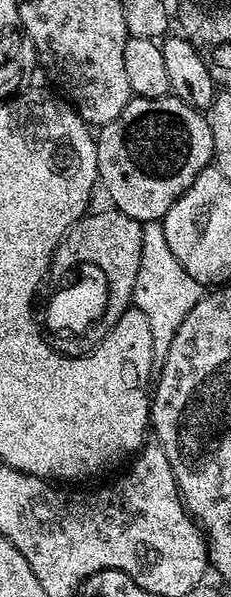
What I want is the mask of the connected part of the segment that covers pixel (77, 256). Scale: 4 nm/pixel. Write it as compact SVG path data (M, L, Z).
M92 211L78 220L56 246L50 267L50 271L54 273L67 272L70 268L75 270L83 264L97 266L108 279L110 303L105 315L108 325L117 323L132 307L134 284L137 282L138 270L141 269L143 234L143 224L140 221L129 218L124 212L110 211Z

